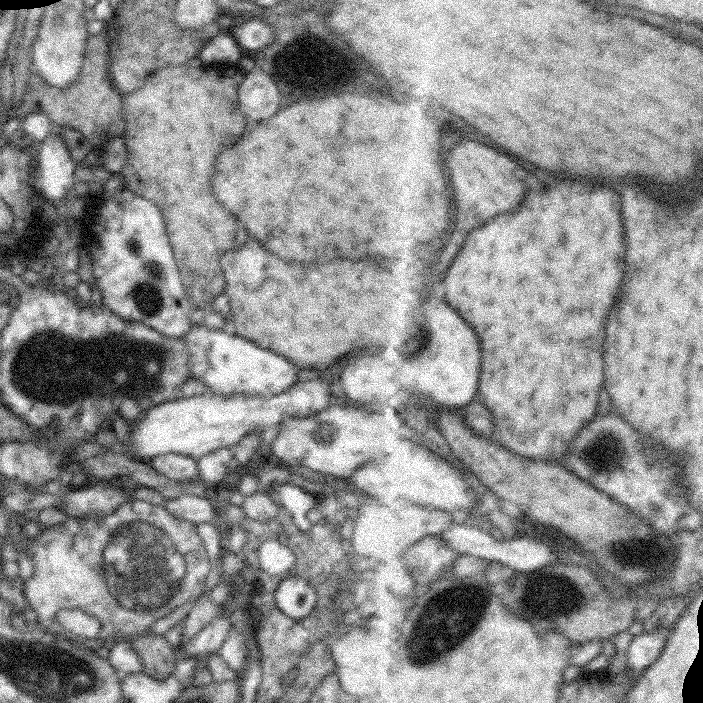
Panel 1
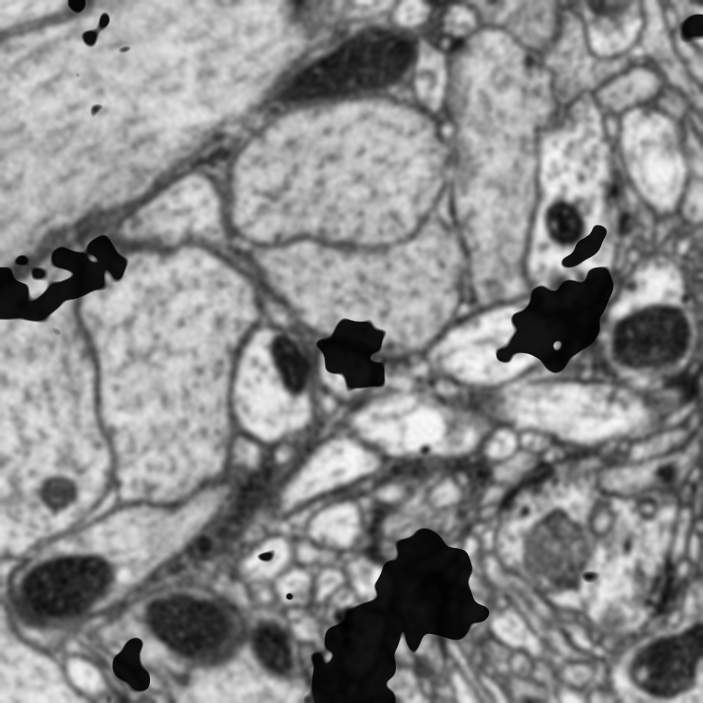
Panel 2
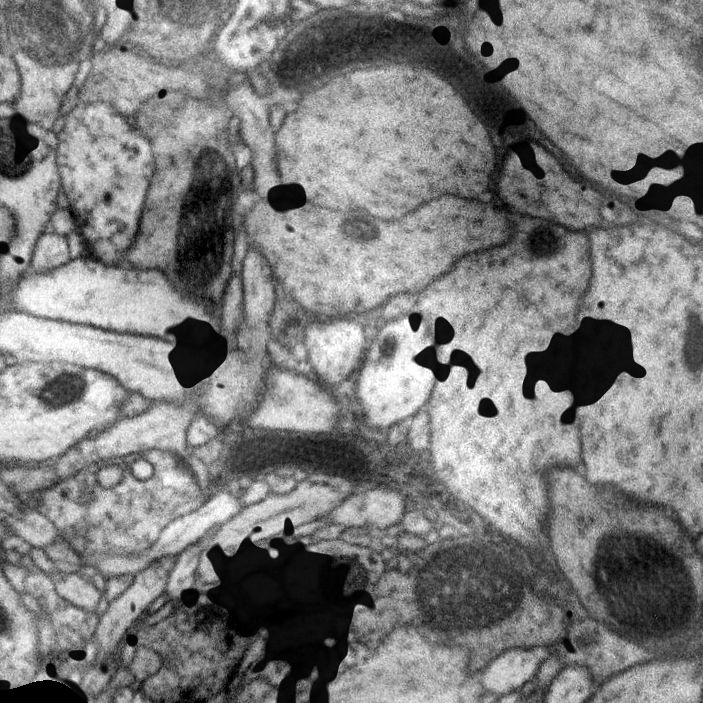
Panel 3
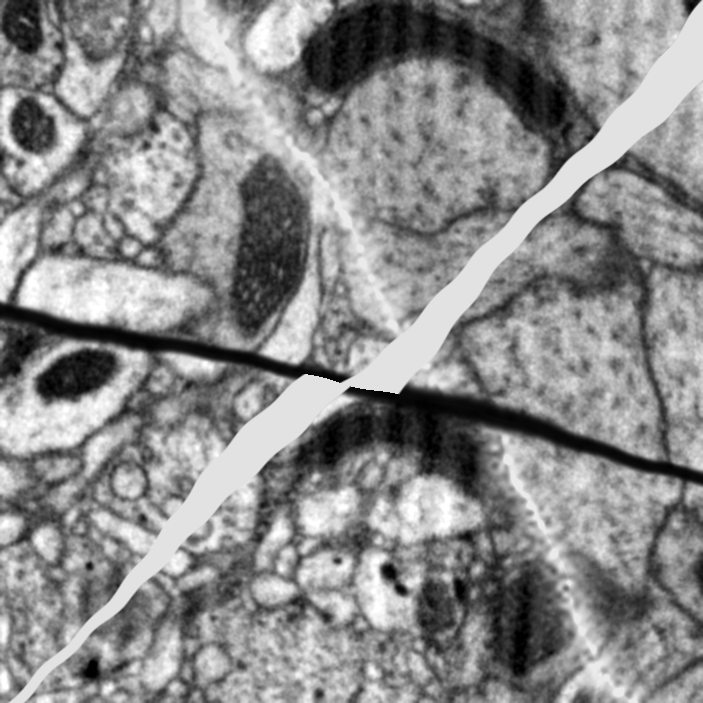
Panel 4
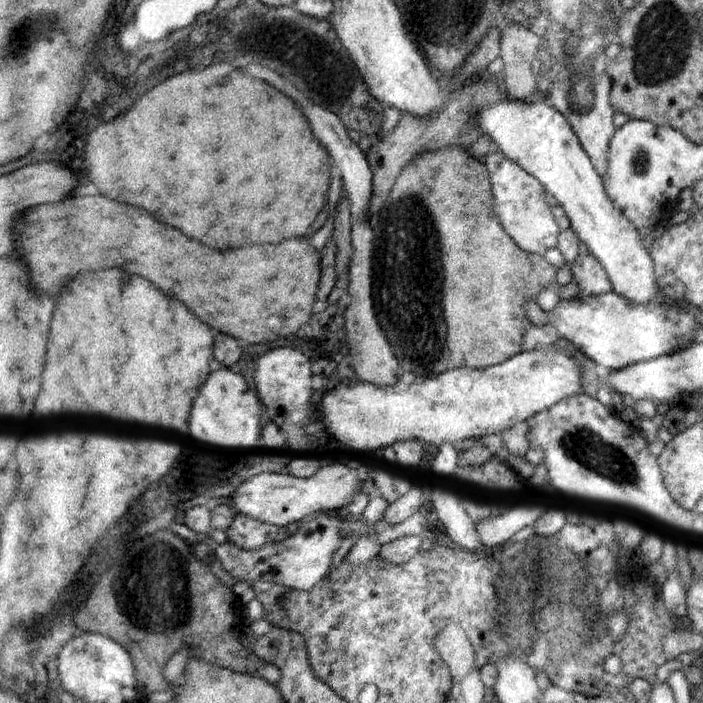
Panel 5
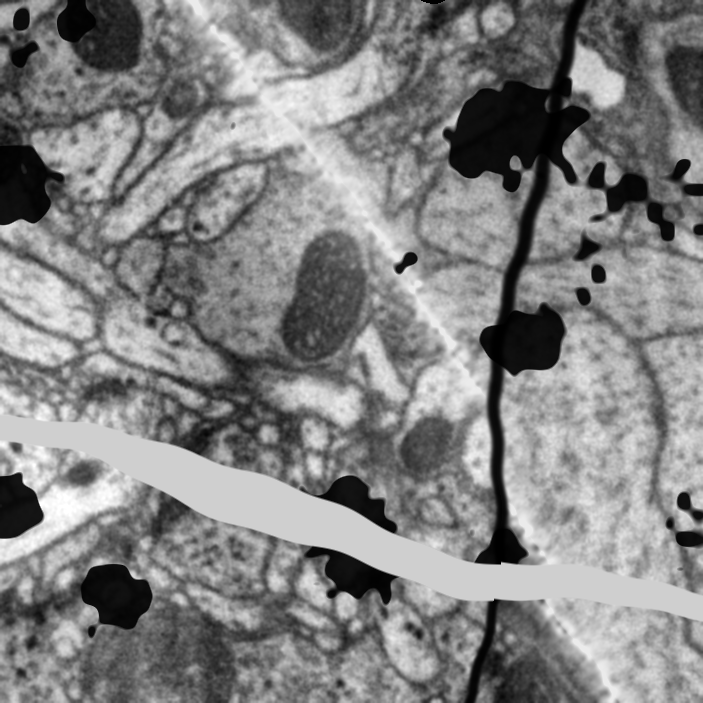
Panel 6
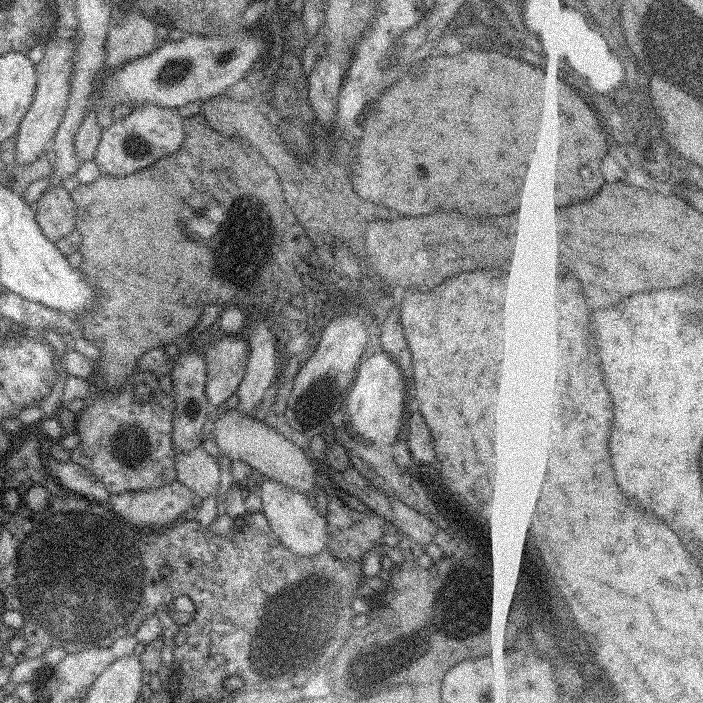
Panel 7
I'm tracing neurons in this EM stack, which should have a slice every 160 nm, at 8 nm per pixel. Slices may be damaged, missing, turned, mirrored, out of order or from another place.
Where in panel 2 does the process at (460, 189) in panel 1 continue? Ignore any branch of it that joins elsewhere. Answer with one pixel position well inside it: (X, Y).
(188, 210)

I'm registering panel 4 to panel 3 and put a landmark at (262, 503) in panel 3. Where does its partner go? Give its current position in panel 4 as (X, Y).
(344, 500)

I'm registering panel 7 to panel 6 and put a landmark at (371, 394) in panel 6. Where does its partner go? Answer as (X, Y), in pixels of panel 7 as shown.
(288, 342)

